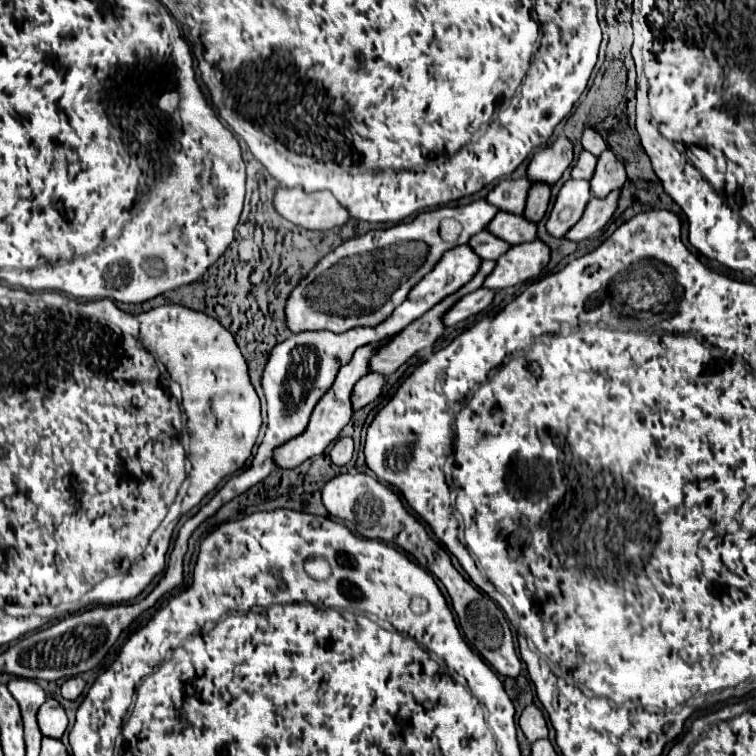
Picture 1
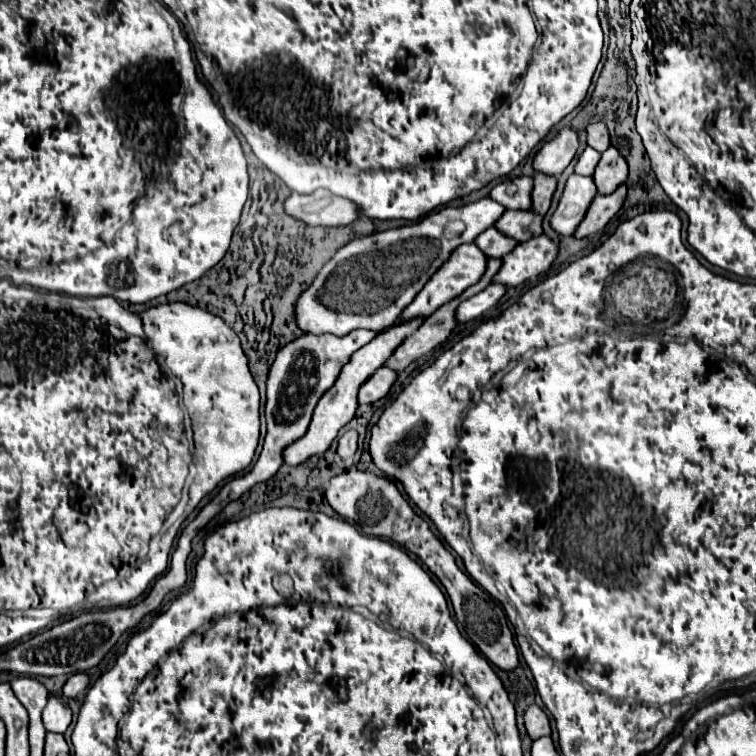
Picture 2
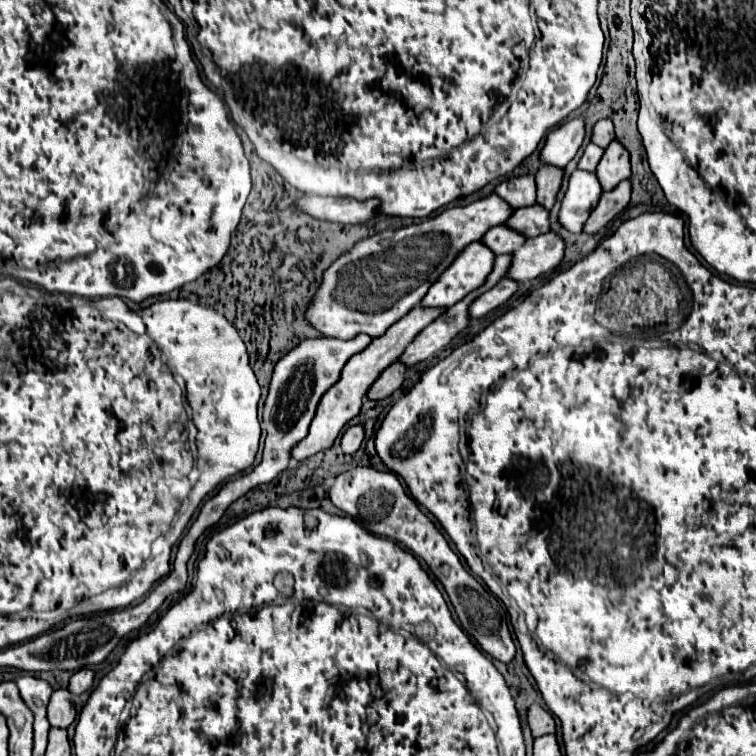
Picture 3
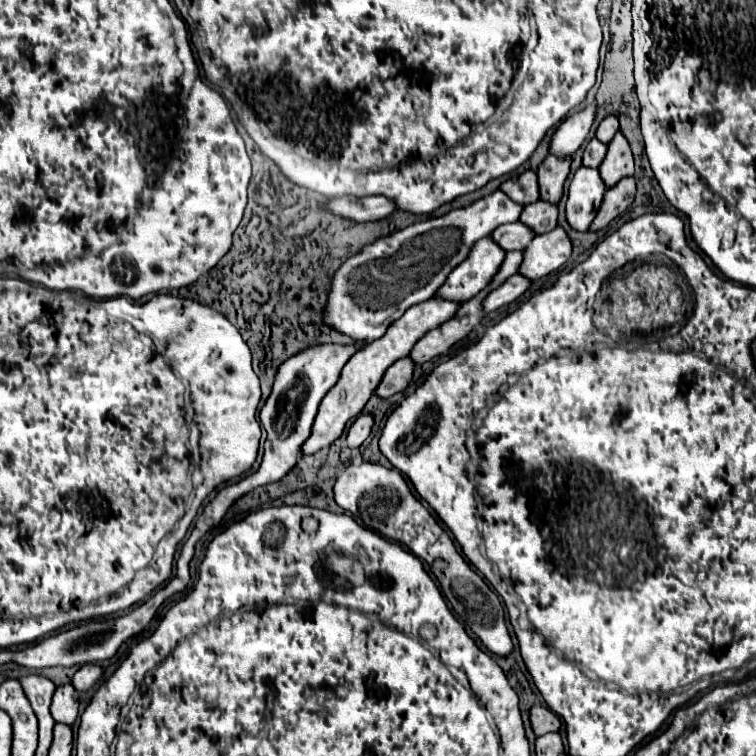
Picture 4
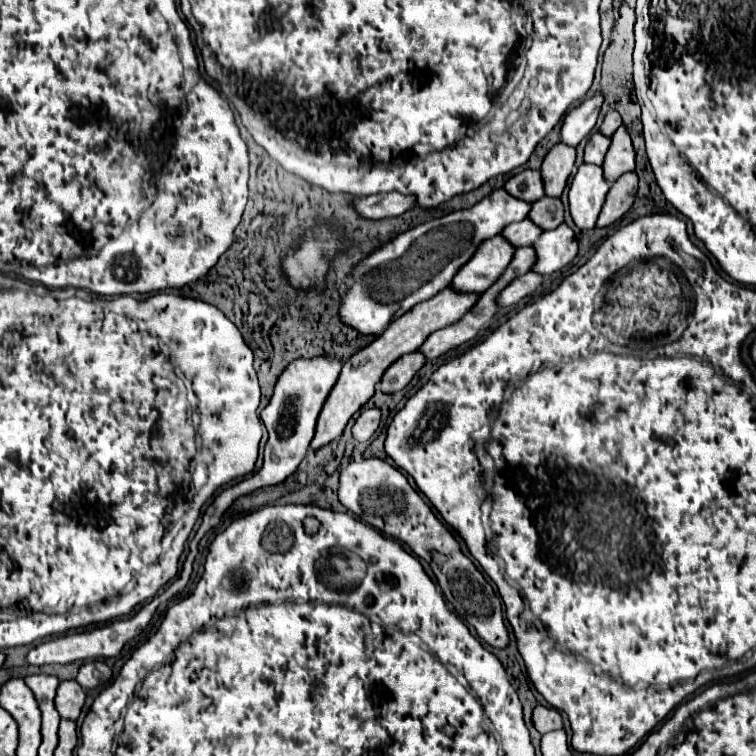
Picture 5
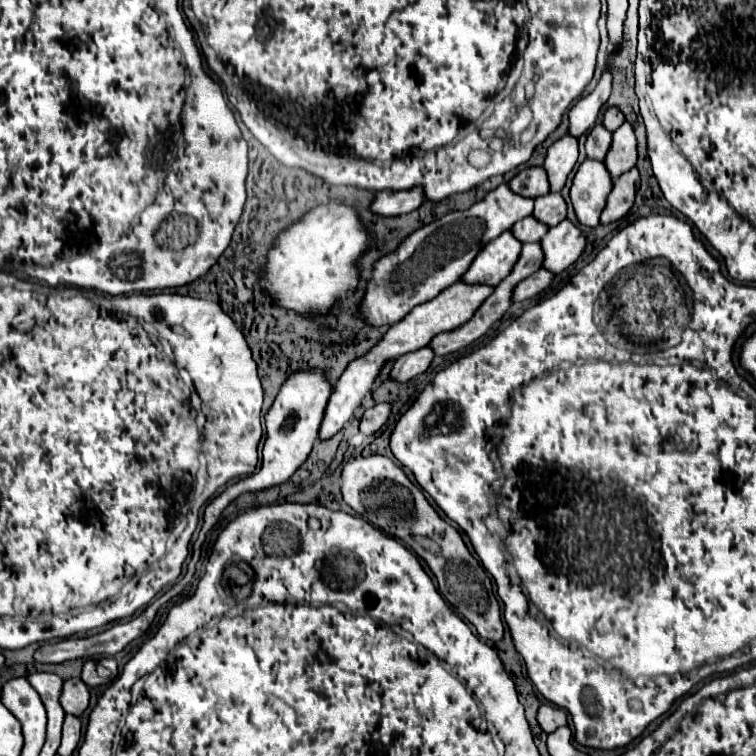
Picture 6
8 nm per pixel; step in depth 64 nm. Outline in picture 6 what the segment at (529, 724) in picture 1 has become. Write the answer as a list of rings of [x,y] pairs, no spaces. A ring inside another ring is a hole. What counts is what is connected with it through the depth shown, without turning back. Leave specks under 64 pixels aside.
[[[542,704],[540,710],[538,710],[538,724],[542,726],[544,732],[554,732],[556,728],[568,724],[568,716],[562,708]]]

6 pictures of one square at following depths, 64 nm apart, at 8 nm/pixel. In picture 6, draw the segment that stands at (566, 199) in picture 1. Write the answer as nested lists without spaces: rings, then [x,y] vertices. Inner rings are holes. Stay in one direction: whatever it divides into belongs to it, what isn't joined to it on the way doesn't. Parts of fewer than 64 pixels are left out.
[[[586,158],[576,170],[570,188],[570,200],[580,224],[590,228],[600,224],[600,214],[604,210],[610,190],[612,190],[612,176],[606,170],[604,162]]]

